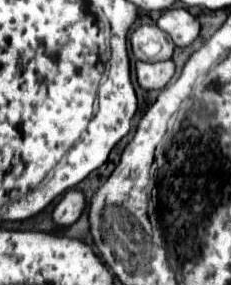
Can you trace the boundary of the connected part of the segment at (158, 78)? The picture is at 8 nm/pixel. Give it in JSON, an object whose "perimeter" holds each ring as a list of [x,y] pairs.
{"perimeter":[[[159,61],[159,63],[137,63],[137,81],[145,91],[163,89],[171,77],[175,75],[173,61]]]}

